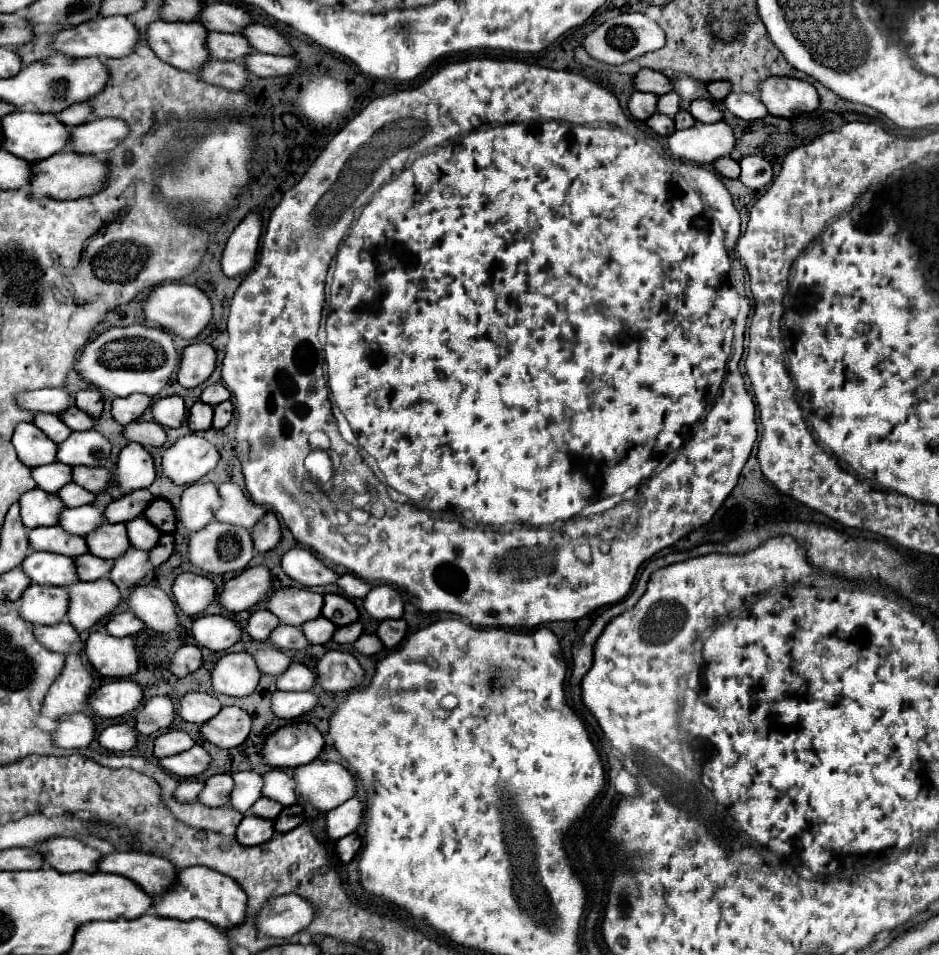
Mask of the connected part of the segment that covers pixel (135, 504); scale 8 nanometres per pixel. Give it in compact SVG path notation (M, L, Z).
M134 490L120 500L114 500L106 508L106 520L108 522L130 522L144 514L148 504L154 500L154 496L148 490Z

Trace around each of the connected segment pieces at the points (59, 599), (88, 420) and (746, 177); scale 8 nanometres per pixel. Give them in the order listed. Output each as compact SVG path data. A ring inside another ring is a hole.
M30 584L20 598L20 616L32 624L58 624L66 620L70 596L64 586Z
M70 406L62 416L64 424L70 428L70 430L76 430L76 432L82 432L82 430L92 430L96 420L92 416L86 416L86 412L82 412L80 408L76 406Z
M744 156L740 160L740 180L744 186L752 188L752 190L760 190L766 188L772 182L772 164L762 158L762 156Z

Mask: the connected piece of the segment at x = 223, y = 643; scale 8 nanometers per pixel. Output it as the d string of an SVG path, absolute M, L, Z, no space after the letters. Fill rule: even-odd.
M200 616L192 626L192 634L200 646L212 652L224 652L240 642L242 628L228 616Z

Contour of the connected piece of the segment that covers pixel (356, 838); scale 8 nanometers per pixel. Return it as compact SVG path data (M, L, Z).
M352 832L352 834L348 834L348 836L344 836L344 838L338 840L336 852L338 852L338 856L340 856L342 862L350 862L358 854L360 846L362 846L360 834L358 832Z

